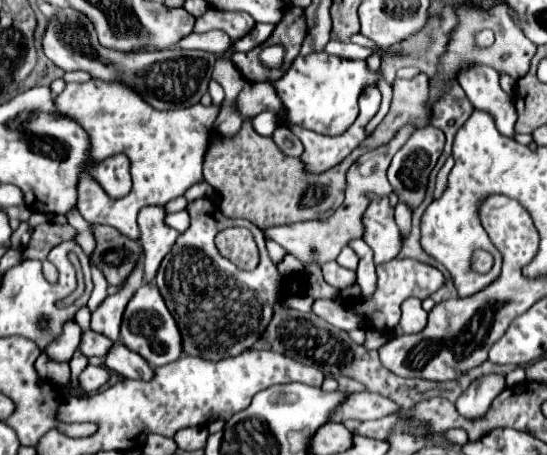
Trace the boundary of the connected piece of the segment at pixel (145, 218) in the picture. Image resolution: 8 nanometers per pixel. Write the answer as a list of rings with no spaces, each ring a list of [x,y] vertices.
[[[146,206],[140,210],[138,226],[140,226],[140,242],[146,250],[144,260],[144,278],[152,282],[162,258],[172,250],[178,230],[170,228],[166,222],[166,208],[164,206]]]

